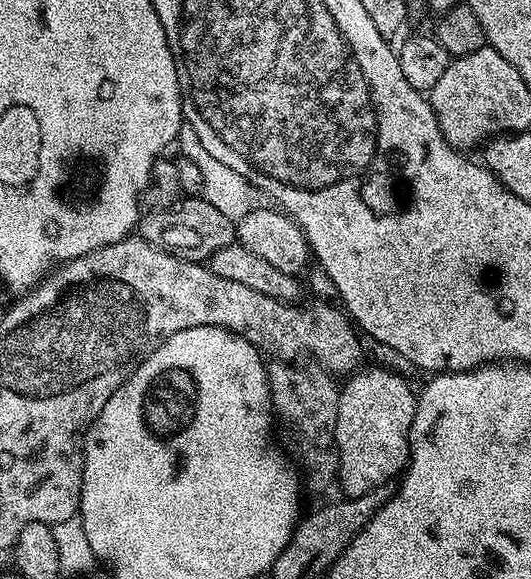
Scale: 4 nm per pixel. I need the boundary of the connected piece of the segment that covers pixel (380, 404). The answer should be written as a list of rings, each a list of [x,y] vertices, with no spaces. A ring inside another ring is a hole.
[[[369,366],[370,368],[363,367],[361,370],[353,373],[349,377],[350,380],[347,384],[341,385],[338,394],[338,417],[336,418],[336,434],[334,441],[338,443],[338,479],[337,481],[342,484],[343,490],[346,492],[347,497],[357,498],[368,494],[372,490],[376,490],[376,486],[381,484],[390,484],[405,469],[410,459],[410,427],[414,421],[414,409],[416,407],[416,392],[412,387],[411,381],[406,380],[403,376],[398,376],[397,373],[390,371],[388,368],[381,368],[377,366]]]

